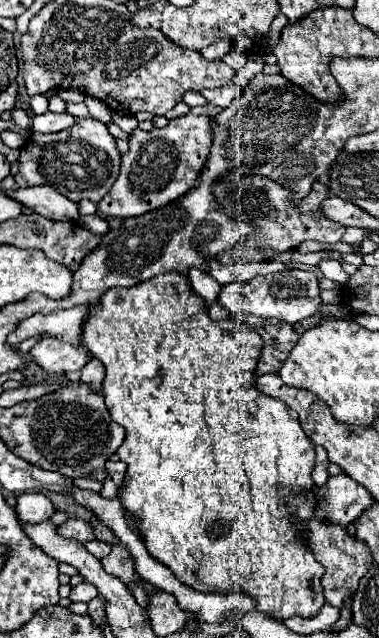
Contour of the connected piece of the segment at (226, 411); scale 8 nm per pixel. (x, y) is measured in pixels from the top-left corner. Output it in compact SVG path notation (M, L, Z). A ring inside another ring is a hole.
M170 272L166 276L156 276L154 280L146 280L146 284L136 284L134 288L114 288L106 292L106 296L102 298L102 306L96 308L96 312L86 320L82 330L84 330L82 338L86 342L88 352L94 358L98 358L106 368L102 392L106 398L108 412L112 420L118 422L126 430L126 438L122 446L116 450L118 458L126 462L128 466L124 482L120 486L122 492L118 496L120 496L122 506L130 510L130 514L138 520L138 528L146 542L148 552L156 560L166 564L176 576L180 574L178 578L198 592L220 592L220 594L244 592L256 600L256 608L262 614L278 622L284 622L286 618L292 618L292 616L312 618L324 606L324 596L322 596L322 586L320 586L324 568L316 562L314 554L302 542L296 542L298 528L292 524L292 512L296 512L302 520L308 520L314 510L312 494L302 492L302 490L312 490L314 486L310 478L310 470L314 468L314 444L308 440L302 426L298 424L296 412L286 408L286 404L282 404L280 400L268 398L266 394L254 390L254 368L258 360L258 348L262 348L262 340L258 340L258 334L250 332L246 324L236 322L234 318L212 322L204 308L204 300L198 294L194 294L192 288L188 286L188 278L170 274Z

